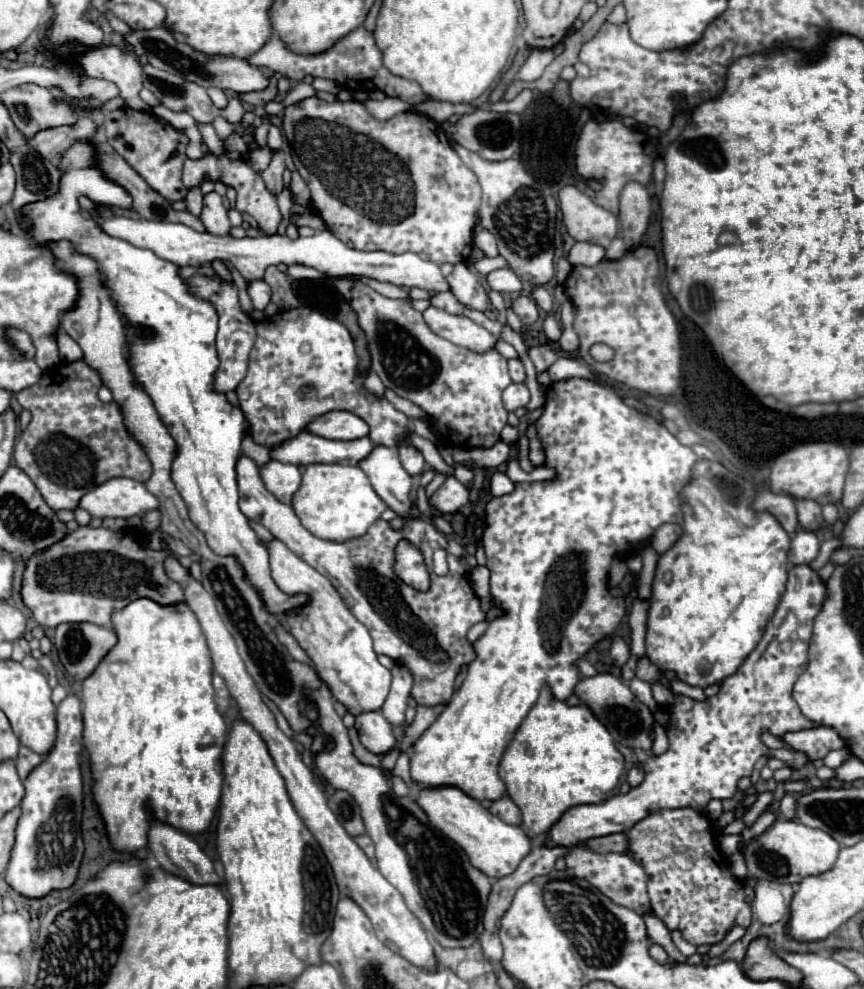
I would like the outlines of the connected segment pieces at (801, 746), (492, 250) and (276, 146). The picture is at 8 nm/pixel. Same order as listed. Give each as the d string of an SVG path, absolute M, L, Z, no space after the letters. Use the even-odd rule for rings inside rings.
M813 727L813 729L801 729L801 731L787 731L783 735L783 741L803 753L809 761L817 761L825 757L825 751L829 753L829 733L835 733L827 727Z
M483 231L483 235L475 237L475 247L481 249L485 253L485 257L497 257L497 245L495 245L495 237L489 231Z
M269 127L269 139L267 139L267 147L271 149L271 153L279 151L279 149L281 149L281 143L283 143L281 131L279 131L277 127Z

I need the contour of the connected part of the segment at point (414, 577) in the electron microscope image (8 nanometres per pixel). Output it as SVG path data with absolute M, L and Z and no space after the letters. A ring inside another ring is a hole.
M401 541L397 545L397 551L395 551L395 573L411 587L419 589L419 591L425 591L429 589L429 573L427 573L427 567L423 563L423 555L421 551L407 543L407 541Z

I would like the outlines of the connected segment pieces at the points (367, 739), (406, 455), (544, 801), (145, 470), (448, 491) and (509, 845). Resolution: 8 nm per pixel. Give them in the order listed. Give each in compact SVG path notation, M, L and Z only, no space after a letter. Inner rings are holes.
M367 711L355 717L355 729L359 733L359 741L371 753L387 753L395 747L395 737L391 731L389 721L383 717L381 711Z
M399 445L399 459L409 475L419 475L425 471L425 459L413 445Z
M545 685L539 701L509 743L499 763L499 777L507 787L507 795L521 809L523 825L533 835L545 835L569 807L607 799L607 793L617 787L623 769L623 755L591 709L555 699Z
M75 361L47 371L39 383L17 393L17 401L27 407L33 417L27 429L21 433L19 441L15 443L15 465L29 475L47 505L51 505L51 509L55 511L73 511L85 493L115 475L143 475L143 483L151 477L151 463L141 445L127 433L117 403L99 401L97 391L101 389L101 385L101 377L95 369L91 369L85 361Z
M447 477L445 483L431 495L429 503L439 513L455 513L469 503L469 491L455 477Z
M423 787L419 789L417 805L427 813L431 825L451 837L451 841L455 841L467 853L471 865L475 865L487 877L499 879L513 873L519 861L531 851L531 837L519 825L503 823L497 815L489 813L477 799L469 797L457 787Z

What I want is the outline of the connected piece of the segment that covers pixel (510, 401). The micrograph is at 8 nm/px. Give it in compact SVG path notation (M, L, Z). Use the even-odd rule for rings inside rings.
M511 383L503 391L503 405L507 411L517 411L529 403L529 389L525 383Z

